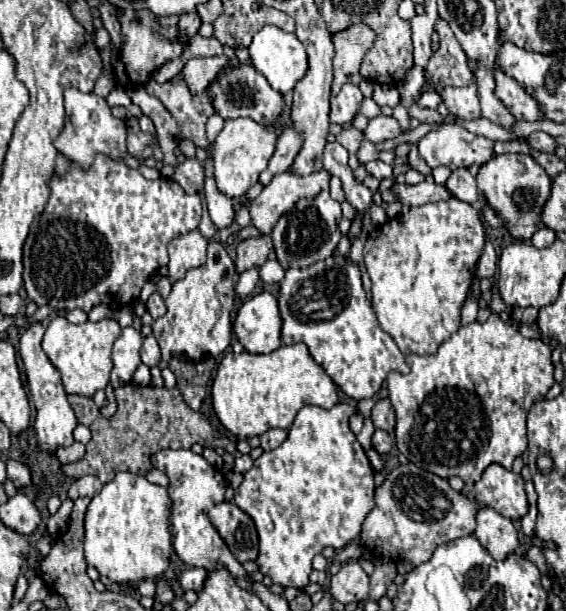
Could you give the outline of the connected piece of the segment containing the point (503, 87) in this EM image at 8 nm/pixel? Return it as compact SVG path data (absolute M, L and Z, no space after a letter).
M499 71L495 75L495 81L497 81L495 95L507 105L507 109L511 111L511 115L515 119L523 119L523 121L543 119L543 111L539 109L537 101L515 79L511 79L511 77L503 75L503 71Z

